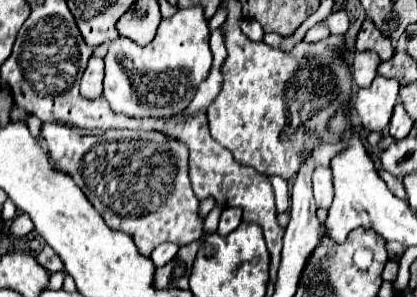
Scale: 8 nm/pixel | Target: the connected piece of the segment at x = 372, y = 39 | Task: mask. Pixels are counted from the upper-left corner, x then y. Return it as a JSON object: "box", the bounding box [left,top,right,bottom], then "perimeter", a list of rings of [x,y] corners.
{"box":[356,20,394,60],"perimeter":[[[366,20],[362,24],[362,30],[356,40],[356,50],[372,50],[380,56],[380,60],[390,60],[394,54],[392,42],[372,24],[372,20]]]}

